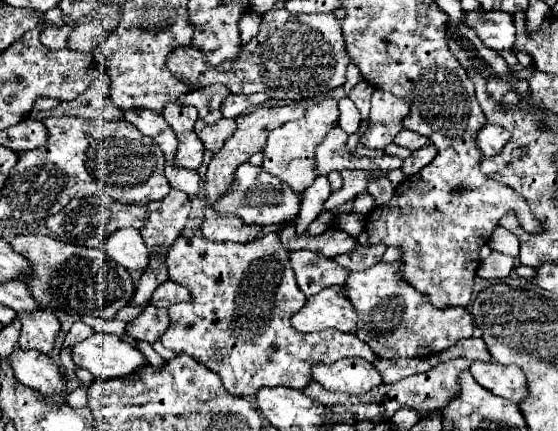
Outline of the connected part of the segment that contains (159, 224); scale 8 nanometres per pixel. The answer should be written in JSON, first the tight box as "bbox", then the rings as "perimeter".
{"bbox":[141,189,189,253],"perimeter":[[[171,189],[163,201],[149,205],[149,223],[147,229],[141,229],[147,249],[153,253],[153,249],[161,245],[171,247],[173,241],[181,235],[189,211],[189,195],[179,189]]]}

